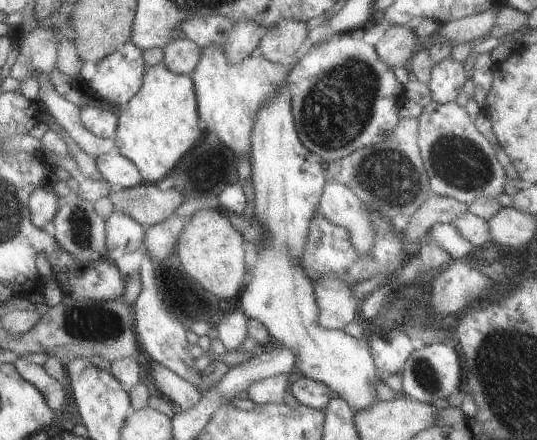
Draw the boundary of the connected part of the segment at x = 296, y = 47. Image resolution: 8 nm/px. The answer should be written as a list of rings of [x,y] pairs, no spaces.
[[[283,19],[267,27],[267,33],[261,39],[258,49],[267,61],[280,64],[283,59],[300,52],[308,35],[305,21]]]

